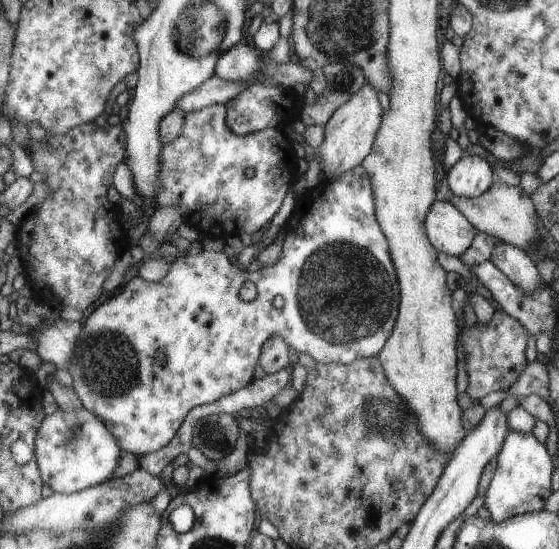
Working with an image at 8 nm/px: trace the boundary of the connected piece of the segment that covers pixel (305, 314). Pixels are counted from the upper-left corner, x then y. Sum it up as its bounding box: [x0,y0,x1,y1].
[67,165,399,455]

